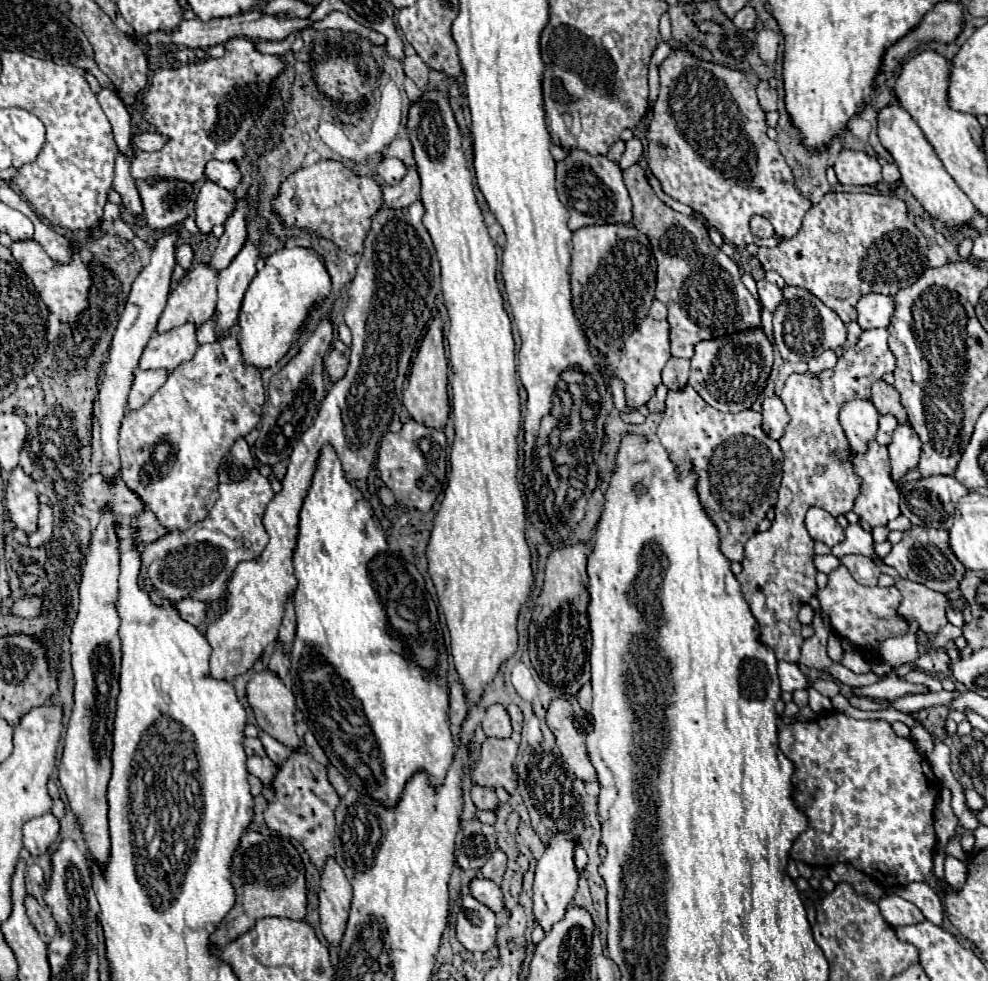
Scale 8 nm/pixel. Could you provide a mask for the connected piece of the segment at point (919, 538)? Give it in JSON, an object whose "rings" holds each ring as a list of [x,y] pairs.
{"rings":[[[914,527],[904,533],[904,539],[892,547],[892,551],[882,559],[886,565],[894,567],[900,577],[912,579],[916,583],[926,585],[932,591],[946,593],[950,589],[956,589],[962,575],[964,575],[964,565],[952,555],[952,549],[948,545],[948,531],[938,531],[930,527]]]}

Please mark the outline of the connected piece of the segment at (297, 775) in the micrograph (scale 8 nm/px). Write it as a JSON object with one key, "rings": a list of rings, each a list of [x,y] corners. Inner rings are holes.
{"rings":[[[292,751],[290,757],[278,765],[272,789],[276,799],[270,801],[262,811],[264,823],[268,825],[268,829],[302,843],[314,867],[322,871],[326,867],[326,859],[334,855],[334,833],[336,833],[334,811],[340,803],[338,793],[334,791],[334,787],[326,777],[326,767],[314,761],[312,755],[306,751]]]}

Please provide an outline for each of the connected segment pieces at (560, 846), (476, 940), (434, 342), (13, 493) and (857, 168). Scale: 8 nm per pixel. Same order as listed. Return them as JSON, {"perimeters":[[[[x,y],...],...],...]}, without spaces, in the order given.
{"perimeters":[[[[570,829],[552,831],[552,839],[536,865],[536,877],[534,877],[534,917],[544,927],[544,931],[550,931],[550,927],[564,917],[564,909],[572,901],[576,885],[578,885],[578,871],[574,865],[572,831]]],[[[472,895],[462,899],[462,909],[456,921],[456,937],[468,951],[488,951],[494,947],[496,915],[476,901]]],[[[440,315],[432,317],[432,321],[428,323],[428,329],[426,329],[426,335],[422,337],[422,341],[418,345],[418,353],[416,353],[416,359],[412,361],[408,383],[404,389],[404,407],[408,409],[412,419],[416,419],[418,423],[424,423],[426,427],[432,427],[432,429],[444,429],[448,415],[450,415],[448,393],[446,393],[448,359],[444,353],[442,329],[444,329],[444,323],[442,323]]],[[[16,467],[10,475],[6,487],[6,507],[14,525],[28,535],[36,531],[38,521],[38,487],[36,481],[24,473],[22,467]]],[[[842,149],[834,163],[834,171],[842,185],[876,185],[882,179],[880,161],[856,149]]]]}

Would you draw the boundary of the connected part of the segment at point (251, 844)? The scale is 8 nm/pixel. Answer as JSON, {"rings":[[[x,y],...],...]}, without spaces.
{"rings":[[[246,831],[230,863],[230,883],[236,891],[236,905],[224,917],[220,927],[210,935],[210,945],[214,951],[226,947],[230,941],[250,931],[258,919],[286,917],[292,921],[302,921],[306,915],[304,865],[296,847],[282,837]]]}

